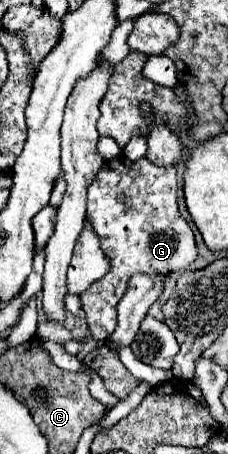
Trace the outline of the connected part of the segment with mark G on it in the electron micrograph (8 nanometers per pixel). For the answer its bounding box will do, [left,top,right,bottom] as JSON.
[81,158,197,342]

